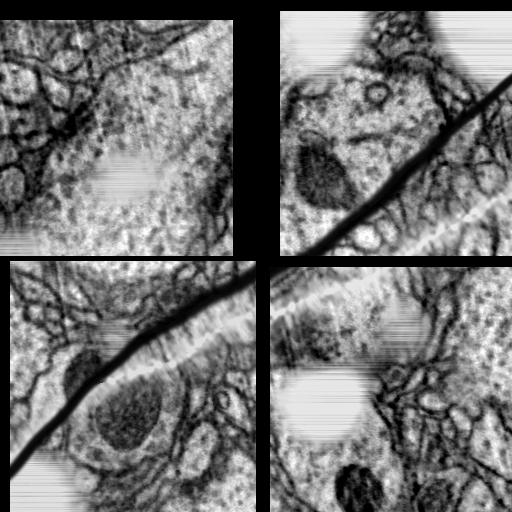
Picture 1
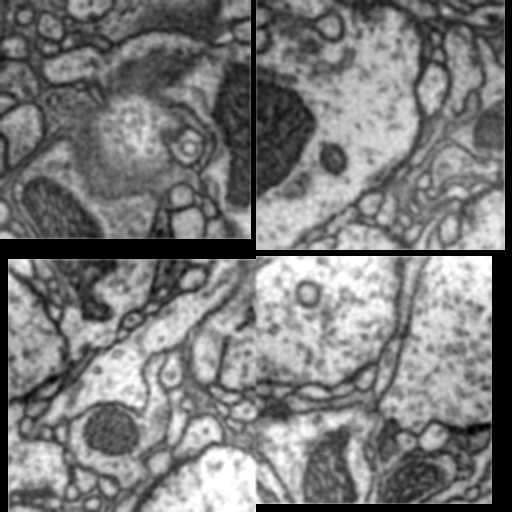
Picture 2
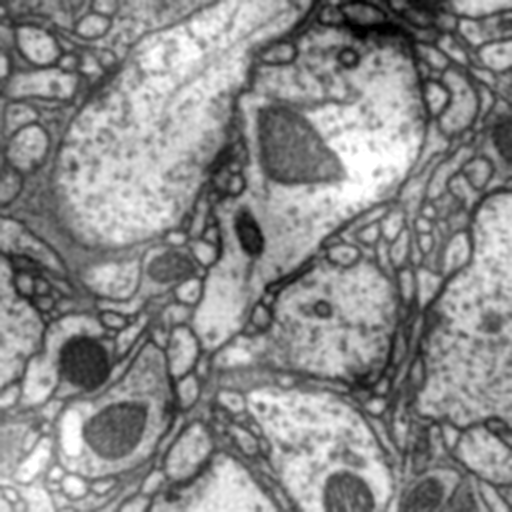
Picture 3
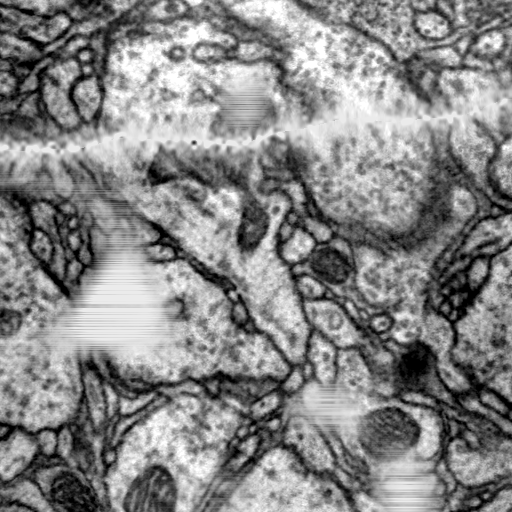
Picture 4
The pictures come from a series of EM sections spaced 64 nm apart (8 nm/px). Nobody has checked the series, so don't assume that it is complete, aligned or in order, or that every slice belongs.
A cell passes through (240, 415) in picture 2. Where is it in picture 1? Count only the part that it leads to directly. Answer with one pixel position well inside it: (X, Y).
(235, 378)

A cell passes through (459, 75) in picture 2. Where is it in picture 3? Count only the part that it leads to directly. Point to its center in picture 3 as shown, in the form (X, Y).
(463, 110)

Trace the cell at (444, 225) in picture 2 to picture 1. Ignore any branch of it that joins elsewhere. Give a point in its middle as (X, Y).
(478, 250)

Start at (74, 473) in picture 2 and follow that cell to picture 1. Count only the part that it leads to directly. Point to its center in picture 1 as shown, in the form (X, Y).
(86, 481)

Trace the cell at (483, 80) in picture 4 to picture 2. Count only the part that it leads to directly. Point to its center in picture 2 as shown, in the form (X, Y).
(342, 132)

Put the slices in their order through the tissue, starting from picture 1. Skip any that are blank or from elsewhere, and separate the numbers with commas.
1, 3, 4, 2

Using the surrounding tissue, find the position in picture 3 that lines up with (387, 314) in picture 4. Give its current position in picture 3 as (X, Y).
(111, 314)

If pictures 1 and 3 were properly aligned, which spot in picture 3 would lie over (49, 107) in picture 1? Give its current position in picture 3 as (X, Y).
(74, 73)

